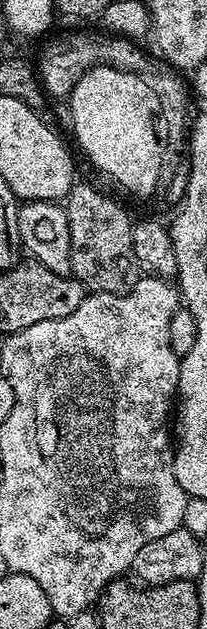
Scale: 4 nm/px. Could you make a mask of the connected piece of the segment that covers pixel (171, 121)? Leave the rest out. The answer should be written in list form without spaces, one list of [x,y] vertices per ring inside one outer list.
[[[71,31],[68,35],[59,35],[56,39],[46,40],[48,43],[44,45],[43,52],[39,55],[37,70],[39,81],[48,96],[52,100],[70,100],[72,89],[85,73],[89,73],[94,67],[116,67],[121,71],[131,71],[134,75],[140,75],[157,93],[162,122],[166,126],[167,123],[171,127],[181,126],[183,118],[187,115],[187,91],[189,95],[188,84],[187,87],[183,84],[184,76],[175,69],[162,71],[159,68],[160,60],[154,54],[146,55],[136,40],[96,31]]]

